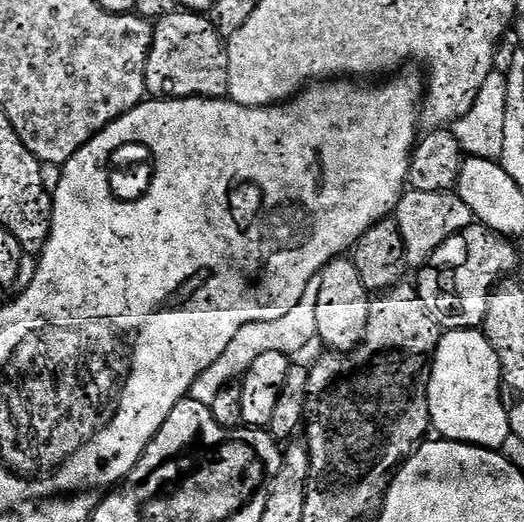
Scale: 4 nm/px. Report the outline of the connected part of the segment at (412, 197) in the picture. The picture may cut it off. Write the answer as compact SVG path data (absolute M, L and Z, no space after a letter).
M405 190L396 206L394 218L398 233L402 237L404 262L413 269L425 267L443 243L450 241L450 237L459 235L474 223L470 205L466 205L466 201L462 201L462 197L456 194L455 190L438 193Z

